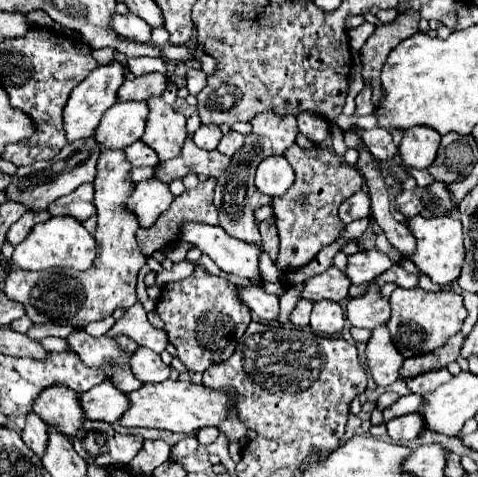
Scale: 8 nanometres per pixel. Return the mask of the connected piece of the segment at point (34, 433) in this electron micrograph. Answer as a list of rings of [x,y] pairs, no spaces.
[[[30,412],[26,416],[26,426],[22,430],[22,440],[32,448],[32,452],[44,452],[44,444],[48,438],[48,426],[34,414]]]

